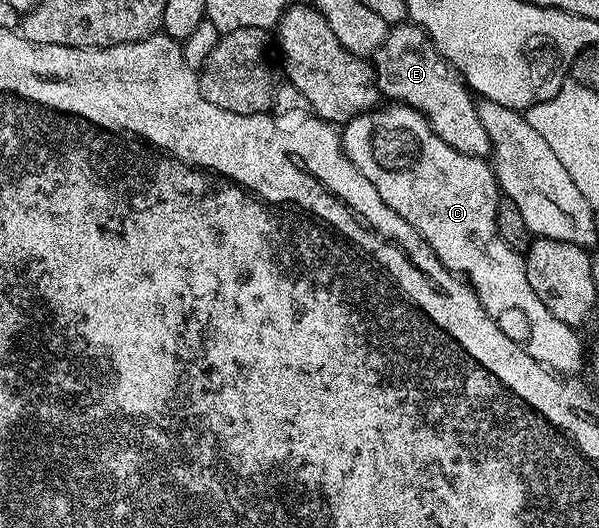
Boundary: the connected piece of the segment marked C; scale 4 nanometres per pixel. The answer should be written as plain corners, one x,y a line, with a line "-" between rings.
401,103
384,105
356,115
340,129
342,150
348,159
352,159
362,179
380,191
380,199
384,199
384,203
388,203
388,207
392,207
400,219
408,222
423,237
450,273
458,274
473,287
474,294
500,328
504,325
546,325
552,312
548,311
528,283
525,256
508,247
508,243
504,243
498,234
496,207
500,190
487,158
461,153
456,151
456,147
444,143
440,135
431,131
425,114
413,106

